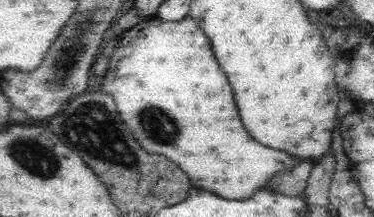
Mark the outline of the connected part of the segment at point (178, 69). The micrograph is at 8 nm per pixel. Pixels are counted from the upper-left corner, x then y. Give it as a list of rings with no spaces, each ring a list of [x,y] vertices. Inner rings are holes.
[[[191,16],[176,22],[155,17],[123,32],[104,75],[102,91],[115,99],[121,119],[133,131],[143,149],[169,157],[189,175],[193,187],[211,191],[218,197],[235,201],[251,199],[257,191],[265,189],[269,179],[299,165],[298,157],[251,141],[233,101],[233,89],[211,51],[209,39]],[[163,145],[171,145],[181,153],[161,153]]]

